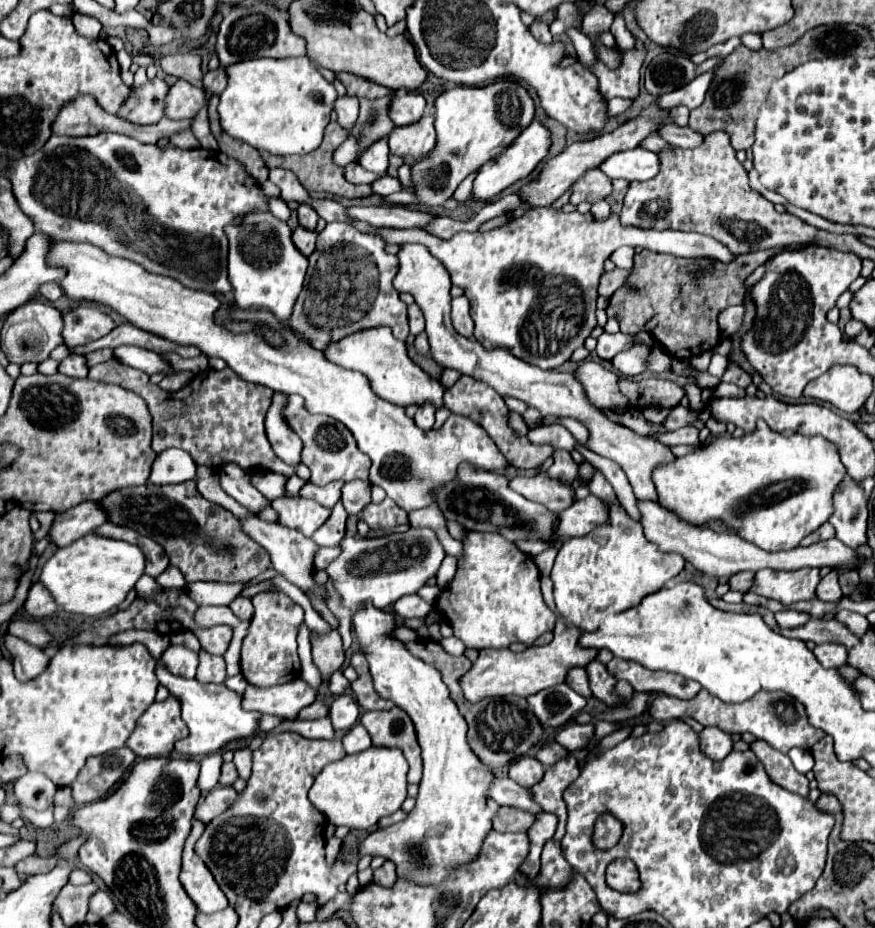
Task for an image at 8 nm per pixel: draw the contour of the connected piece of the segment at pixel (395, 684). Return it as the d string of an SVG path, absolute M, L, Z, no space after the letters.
M361 606L357 614L353 614L353 626L355 626L355 636L359 638L361 650L367 656L371 676L375 680L375 692L391 700L395 706L405 710L409 718L415 724L415 730L419 732L419 746L421 746L421 756L423 756L423 778L419 782L419 796L415 808L407 814L403 822L397 822L387 828L377 828L371 832L363 842L359 842L359 858L373 852L375 856L383 856L387 860L393 860L397 866L397 876L399 878L413 878L417 884L437 884L439 878L449 878L457 866L465 866L465 862L473 862L477 854L481 852L483 838L493 830L493 818L497 816L497 810L501 808L497 802L493 802L487 792L489 786L495 780L495 774L469 750L467 744L467 722L459 714L455 702L449 698L449 688L441 680L439 670L435 670L431 664L421 662L419 658L413 658L409 654L405 642L397 640L393 636L397 622L395 622L395 612L389 610L377 610L375 606Z

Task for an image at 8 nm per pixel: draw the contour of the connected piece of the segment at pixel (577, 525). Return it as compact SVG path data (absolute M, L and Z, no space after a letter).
M587 496L585 500L575 500L569 510L561 512L561 518L557 522L557 534L563 538L575 538L589 534L597 524L603 524L607 520L607 506L595 498Z

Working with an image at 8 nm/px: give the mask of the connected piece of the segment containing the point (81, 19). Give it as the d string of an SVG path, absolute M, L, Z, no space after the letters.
M79 12L73 14L73 24L75 24L75 28L79 30L81 36L93 38L93 36L99 36L99 32L101 32L99 20L95 20L91 16L85 16L85 14L79 14Z

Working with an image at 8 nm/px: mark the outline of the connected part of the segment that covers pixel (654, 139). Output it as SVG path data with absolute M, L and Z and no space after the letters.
M651 136L651 138L643 140L641 148L647 148L647 150L651 150L651 152L661 152L661 150L665 150L665 148L671 148L671 146L669 146L663 138L659 138L659 136Z

